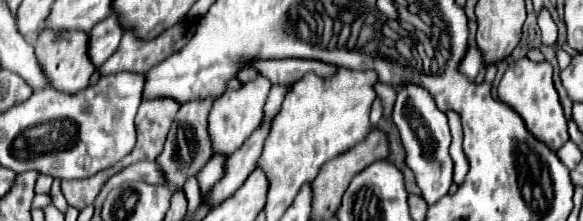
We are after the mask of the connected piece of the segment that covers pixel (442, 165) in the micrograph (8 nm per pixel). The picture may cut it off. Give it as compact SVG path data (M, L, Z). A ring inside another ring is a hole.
M402 85L396 97L394 105L394 123L400 131L402 145L406 149L406 165L414 171L416 183L422 191L422 197L428 205L436 203L440 197L444 197L452 185L452 157L448 153L450 147L450 129L446 115L434 105L430 93L426 89L420 89L418 85Z

